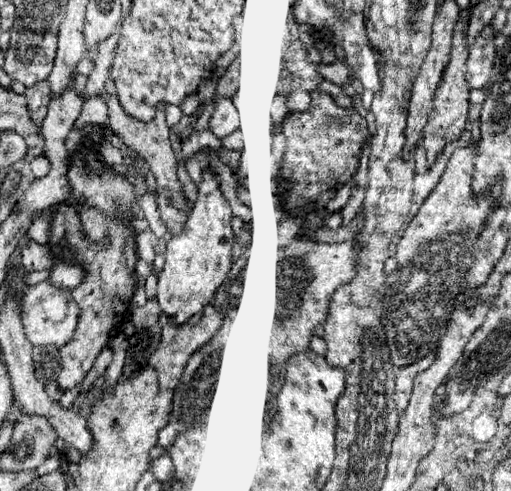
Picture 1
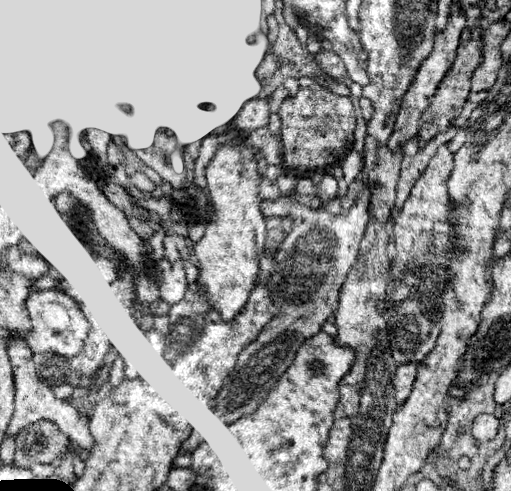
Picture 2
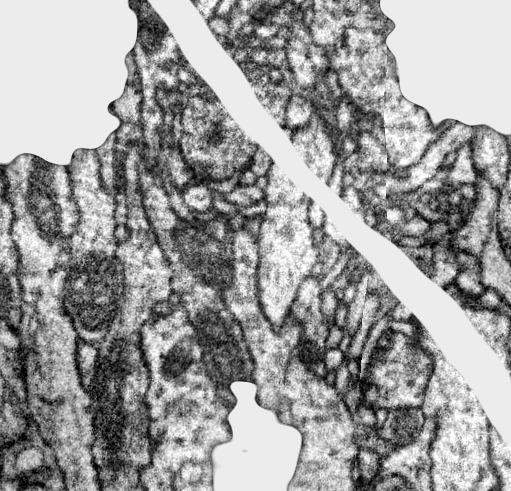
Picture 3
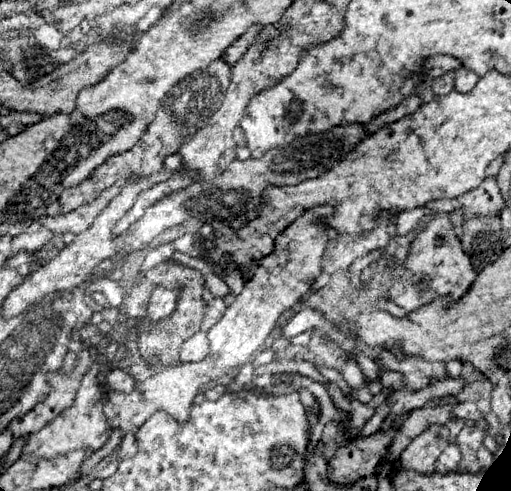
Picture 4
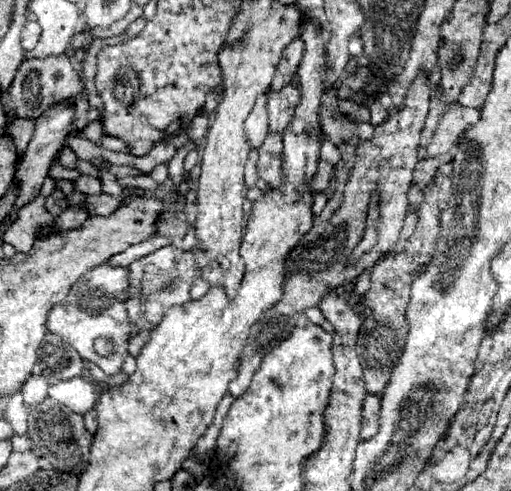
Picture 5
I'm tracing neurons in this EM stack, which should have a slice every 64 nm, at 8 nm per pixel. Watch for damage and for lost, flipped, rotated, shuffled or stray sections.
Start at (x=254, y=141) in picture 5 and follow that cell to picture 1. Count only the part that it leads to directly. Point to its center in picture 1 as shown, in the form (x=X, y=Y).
(x=227, y=120)

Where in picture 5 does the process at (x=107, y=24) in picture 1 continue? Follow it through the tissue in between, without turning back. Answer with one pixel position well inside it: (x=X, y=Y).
(x=107, y=1)

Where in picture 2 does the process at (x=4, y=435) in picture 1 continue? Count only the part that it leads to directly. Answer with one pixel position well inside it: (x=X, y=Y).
(x=7, y=450)

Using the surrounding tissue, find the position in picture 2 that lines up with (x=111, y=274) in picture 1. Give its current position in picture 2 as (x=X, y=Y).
(x=138, y=272)

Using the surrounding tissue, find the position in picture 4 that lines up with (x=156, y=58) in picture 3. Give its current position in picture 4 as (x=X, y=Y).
(x=65, y=316)

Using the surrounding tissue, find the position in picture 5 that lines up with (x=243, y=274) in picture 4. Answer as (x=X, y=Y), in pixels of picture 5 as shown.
(x=250, y=218)

